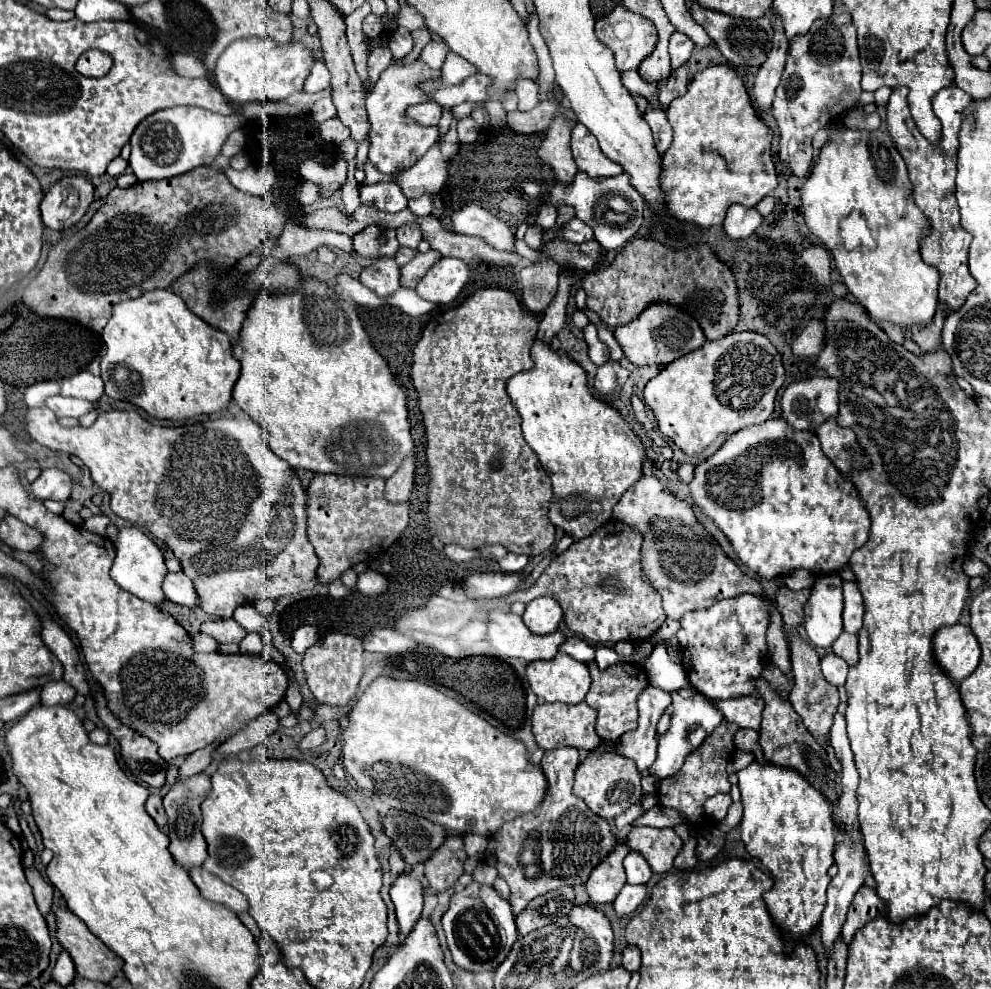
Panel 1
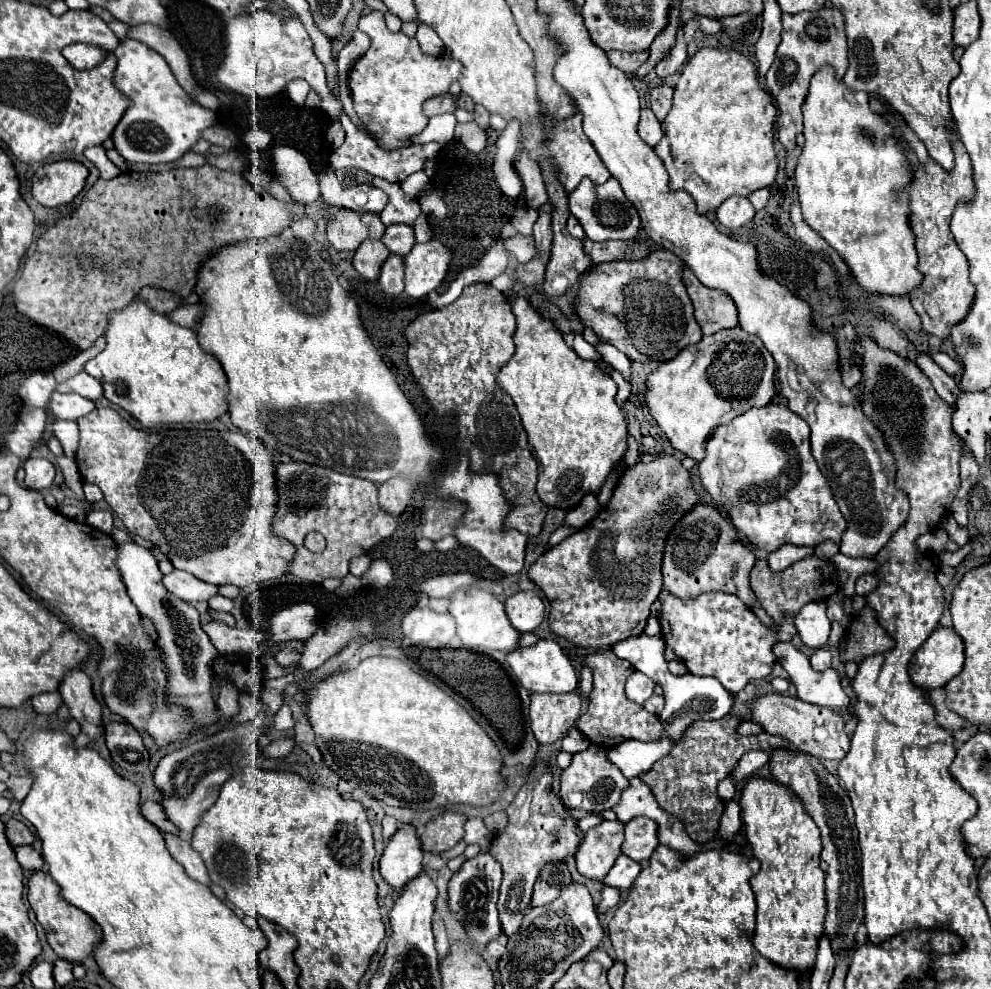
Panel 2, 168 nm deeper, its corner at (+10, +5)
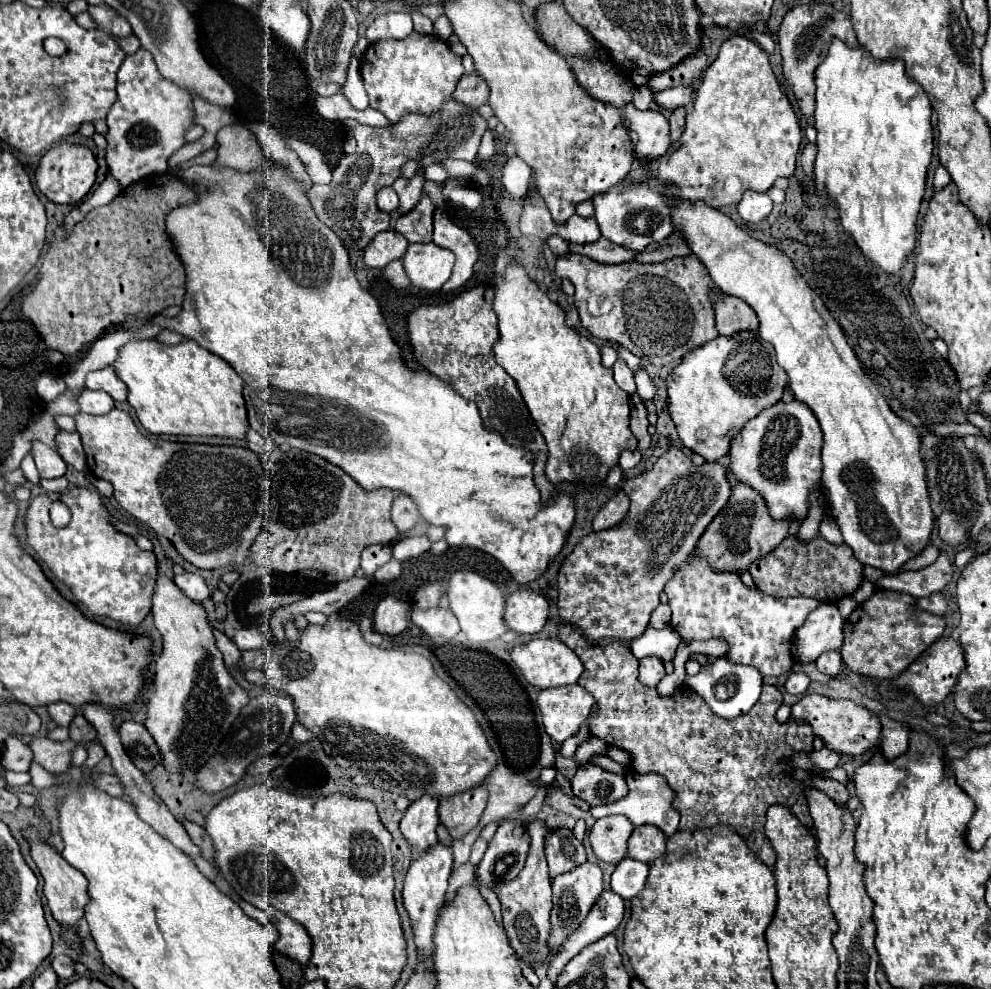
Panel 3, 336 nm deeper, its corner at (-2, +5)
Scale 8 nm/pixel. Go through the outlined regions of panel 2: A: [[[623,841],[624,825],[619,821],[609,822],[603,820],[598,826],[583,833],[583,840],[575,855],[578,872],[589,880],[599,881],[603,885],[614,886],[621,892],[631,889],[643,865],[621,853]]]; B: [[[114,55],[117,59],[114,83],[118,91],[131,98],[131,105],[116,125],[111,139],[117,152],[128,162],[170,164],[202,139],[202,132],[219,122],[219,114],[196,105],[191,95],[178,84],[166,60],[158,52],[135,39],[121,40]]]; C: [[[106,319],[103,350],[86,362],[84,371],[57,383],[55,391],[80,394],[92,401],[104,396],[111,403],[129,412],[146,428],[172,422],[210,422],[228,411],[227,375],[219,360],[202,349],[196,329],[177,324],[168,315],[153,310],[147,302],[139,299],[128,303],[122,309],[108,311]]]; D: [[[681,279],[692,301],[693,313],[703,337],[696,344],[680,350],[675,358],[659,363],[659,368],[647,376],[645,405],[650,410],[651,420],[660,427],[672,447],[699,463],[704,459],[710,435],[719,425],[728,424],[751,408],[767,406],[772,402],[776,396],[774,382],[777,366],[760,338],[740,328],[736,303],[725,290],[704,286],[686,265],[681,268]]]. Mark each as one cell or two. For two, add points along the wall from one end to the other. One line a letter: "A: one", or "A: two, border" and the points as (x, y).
A: two, border (621, 853), (607, 871), (603, 882)
B: one
C: two, border (84, 371), (87, 371), (99, 381), (103, 395)
D: two, border (738, 326), (724, 328), (703, 336)

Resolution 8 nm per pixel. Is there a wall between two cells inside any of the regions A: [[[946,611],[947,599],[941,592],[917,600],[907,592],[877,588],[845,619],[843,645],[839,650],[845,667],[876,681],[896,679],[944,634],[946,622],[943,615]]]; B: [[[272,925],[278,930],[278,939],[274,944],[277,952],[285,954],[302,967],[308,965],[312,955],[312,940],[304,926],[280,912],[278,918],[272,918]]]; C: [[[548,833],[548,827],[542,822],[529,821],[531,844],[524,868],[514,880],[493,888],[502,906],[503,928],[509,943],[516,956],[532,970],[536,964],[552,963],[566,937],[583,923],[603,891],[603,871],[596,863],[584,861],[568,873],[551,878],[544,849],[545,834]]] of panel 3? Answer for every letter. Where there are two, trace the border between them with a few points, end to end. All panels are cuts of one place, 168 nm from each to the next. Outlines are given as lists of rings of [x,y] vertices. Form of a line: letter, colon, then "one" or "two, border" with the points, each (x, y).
A: two, border (918, 600), (916, 604), (922, 610), (925, 609), (942, 616)
B: one
C: two, border (552, 879), (550, 885), (552, 890), (551, 929), (548, 933), (547, 941), (549, 963)

